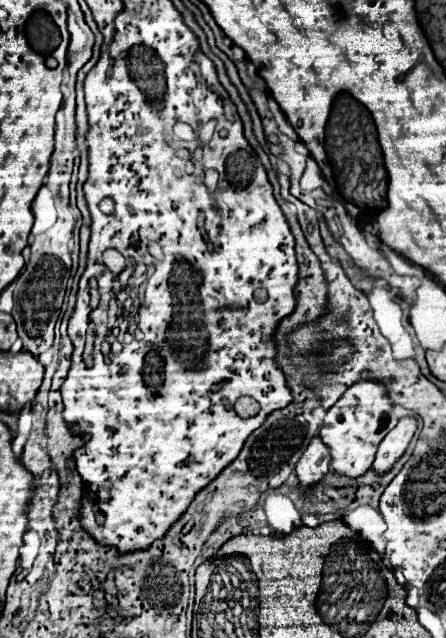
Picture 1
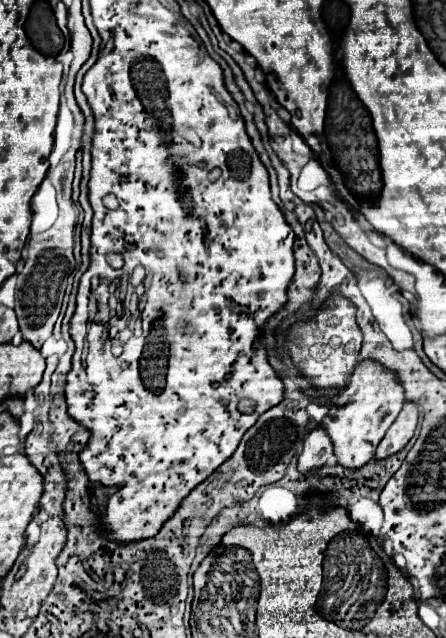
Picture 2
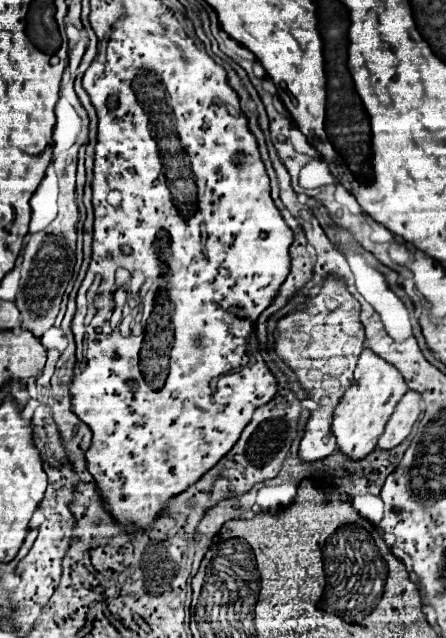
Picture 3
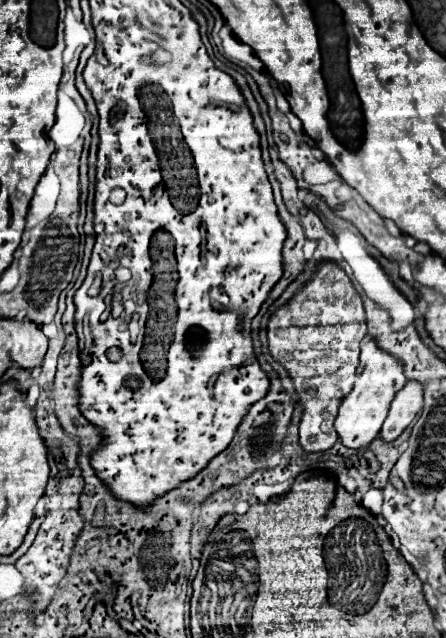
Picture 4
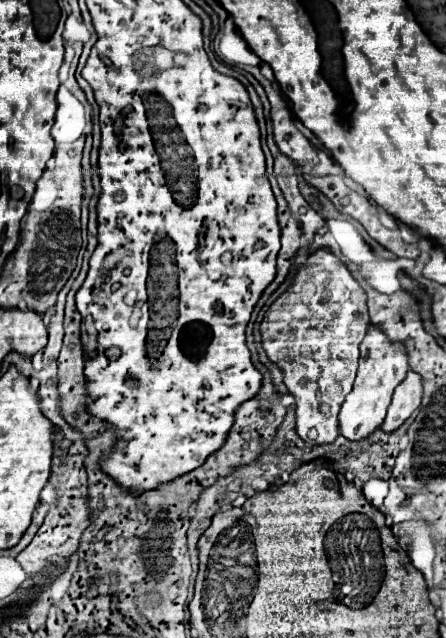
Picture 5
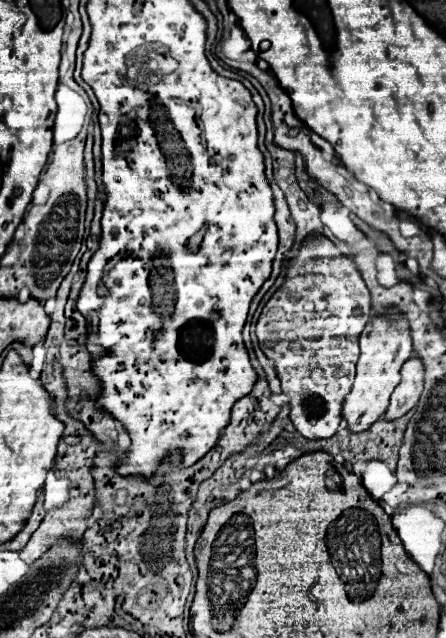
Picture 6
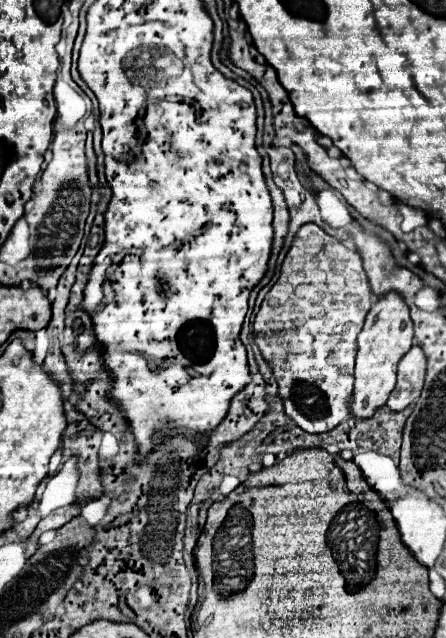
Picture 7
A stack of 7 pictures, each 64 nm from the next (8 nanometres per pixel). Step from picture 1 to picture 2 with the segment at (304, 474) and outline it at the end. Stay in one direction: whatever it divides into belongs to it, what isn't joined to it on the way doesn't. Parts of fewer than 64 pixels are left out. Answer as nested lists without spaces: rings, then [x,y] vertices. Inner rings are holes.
[[[314,428],[304,440],[304,450],[298,458],[298,470],[302,474],[310,474],[312,470],[322,468],[332,458],[332,442],[324,436],[322,428]]]

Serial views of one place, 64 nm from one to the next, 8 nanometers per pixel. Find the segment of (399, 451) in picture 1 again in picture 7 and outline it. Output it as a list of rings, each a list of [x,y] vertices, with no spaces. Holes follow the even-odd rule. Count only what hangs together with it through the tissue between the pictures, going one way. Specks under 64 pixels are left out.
[[[412,346],[412,350],[398,364],[398,382],[386,404],[392,412],[402,412],[420,396],[424,386],[424,372],[424,352],[420,352],[420,346]]]

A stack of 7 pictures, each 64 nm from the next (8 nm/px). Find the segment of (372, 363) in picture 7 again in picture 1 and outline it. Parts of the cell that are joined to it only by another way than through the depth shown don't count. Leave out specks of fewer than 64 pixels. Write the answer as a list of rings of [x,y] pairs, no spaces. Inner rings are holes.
[[[364,380],[364,384],[350,386],[344,396],[326,412],[318,434],[320,440],[330,448],[332,472],[346,478],[358,478],[366,474],[372,468],[378,444],[396,424],[398,418],[394,414],[392,402],[388,396],[384,396],[384,384],[370,384],[370,380]]]

